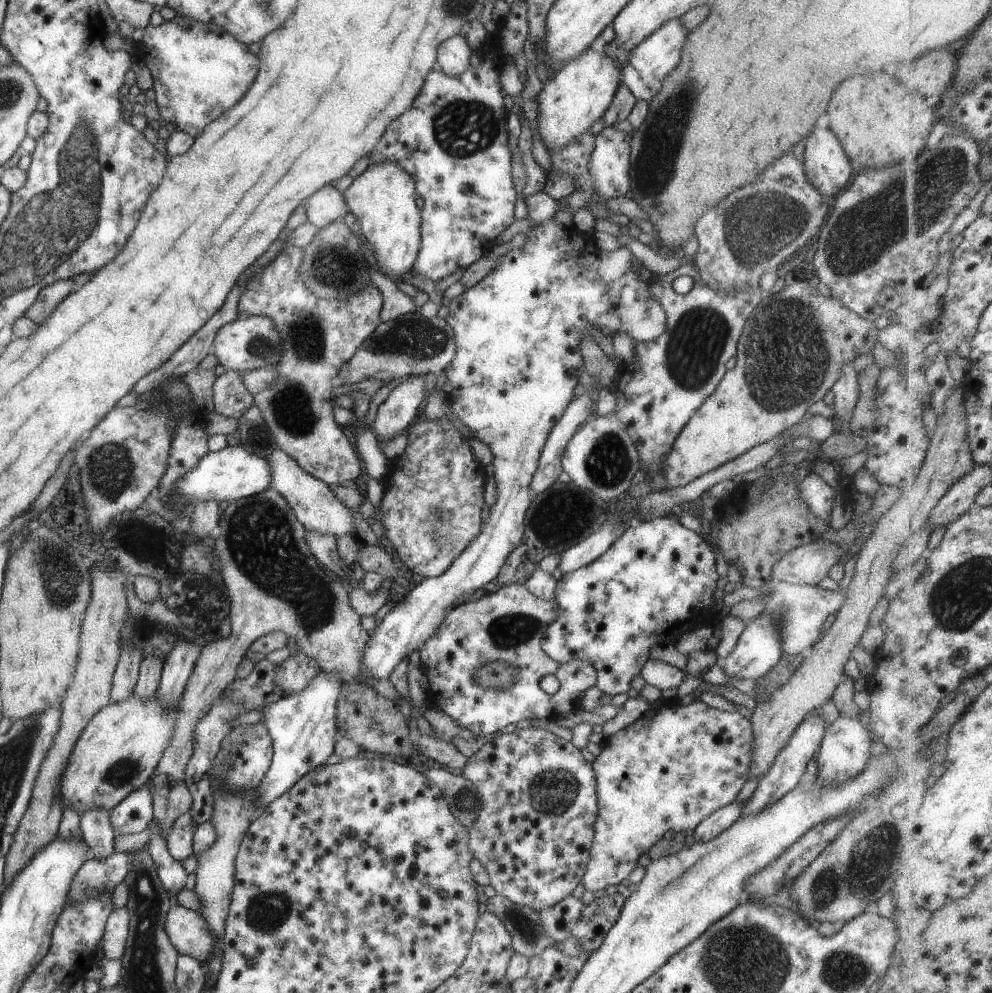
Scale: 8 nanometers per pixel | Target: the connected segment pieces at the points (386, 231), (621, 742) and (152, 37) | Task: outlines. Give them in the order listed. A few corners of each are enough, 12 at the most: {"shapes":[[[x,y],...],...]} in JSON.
{"shapes":[[[368,163],[342,192],[396,283],[420,245],[411,176]],[[662,701],[592,762],[581,883],[618,884],[748,780],[738,711]],[[174,15],[140,41],[165,122],[195,138],[257,74],[219,26]]]}

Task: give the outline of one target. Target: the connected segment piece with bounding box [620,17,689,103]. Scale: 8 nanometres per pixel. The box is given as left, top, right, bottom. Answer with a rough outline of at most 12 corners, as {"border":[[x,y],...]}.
{"border":[[679,17],[632,48],[620,82],[649,103],[679,64]]}

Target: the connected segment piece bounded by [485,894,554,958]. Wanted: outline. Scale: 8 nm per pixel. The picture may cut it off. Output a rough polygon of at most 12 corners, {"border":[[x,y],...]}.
{"border":[[497,894],[487,913],[501,919],[515,953],[534,957],[554,943],[539,911]]}

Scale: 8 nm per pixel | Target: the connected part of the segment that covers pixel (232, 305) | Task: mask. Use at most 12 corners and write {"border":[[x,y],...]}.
{"border":[[246,276],[223,304],[169,358],[130,388],[143,394],[181,378],[211,350],[220,326],[239,316]]}

